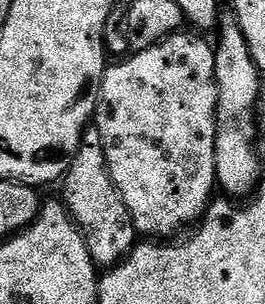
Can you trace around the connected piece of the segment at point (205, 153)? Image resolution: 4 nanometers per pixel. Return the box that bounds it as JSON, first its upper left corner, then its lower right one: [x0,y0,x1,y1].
[95,31,218,239]

